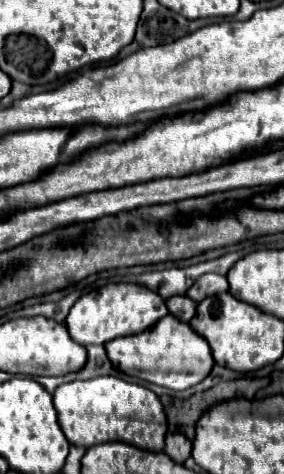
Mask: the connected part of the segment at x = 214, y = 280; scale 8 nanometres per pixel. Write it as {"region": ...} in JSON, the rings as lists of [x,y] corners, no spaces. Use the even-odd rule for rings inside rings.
{"region":[[[208,273],[208,275],[202,275],[190,289],[188,289],[188,297],[194,299],[196,303],[200,303],[204,297],[210,297],[210,295],[216,295],[216,293],[224,293],[228,291],[228,281],[226,277],[222,275],[216,275],[216,273]]]}

